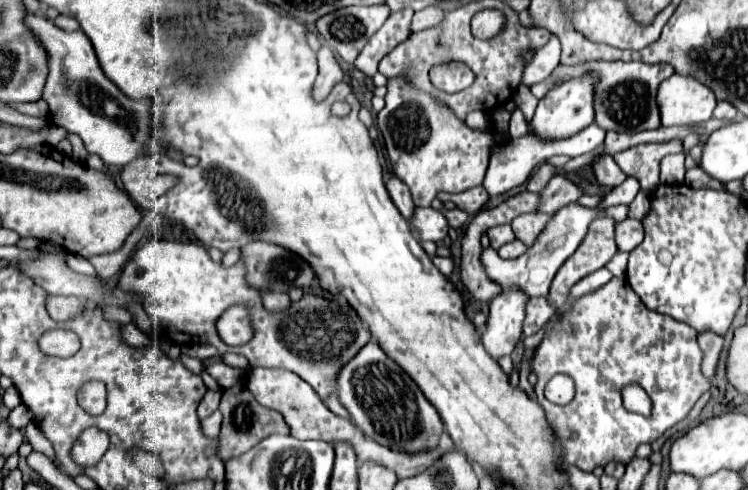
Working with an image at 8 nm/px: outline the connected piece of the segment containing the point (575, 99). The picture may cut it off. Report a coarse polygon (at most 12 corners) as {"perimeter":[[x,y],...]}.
{"perimeter":[[592,83],[550,89],[530,121],[538,139],[564,139],[594,119]]}

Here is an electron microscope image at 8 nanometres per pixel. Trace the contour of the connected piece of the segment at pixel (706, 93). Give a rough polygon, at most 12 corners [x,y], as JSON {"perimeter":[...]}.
{"perimeter":[[672,75],[658,87],[664,127],[706,123],[714,93]]}

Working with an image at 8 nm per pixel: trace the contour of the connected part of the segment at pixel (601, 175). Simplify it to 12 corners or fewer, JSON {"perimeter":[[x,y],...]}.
{"perimeter":[[606,153],[592,165],[598,183],[616,187],[626,179]]}

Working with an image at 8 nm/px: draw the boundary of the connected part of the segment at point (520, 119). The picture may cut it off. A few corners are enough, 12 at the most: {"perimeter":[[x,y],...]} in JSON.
{"perimeter":[[522,111],[512,113],[508,131],[510,137],[522,137],[528,123]]}

